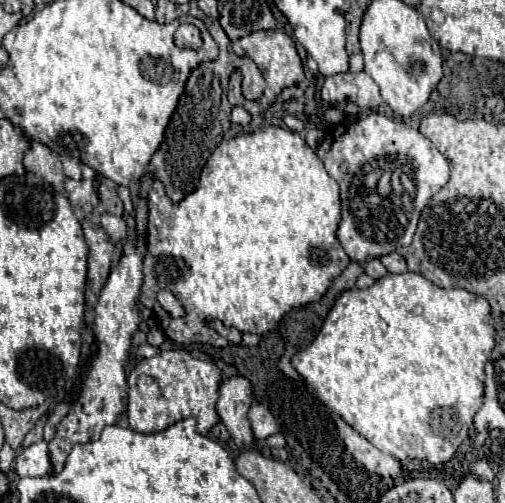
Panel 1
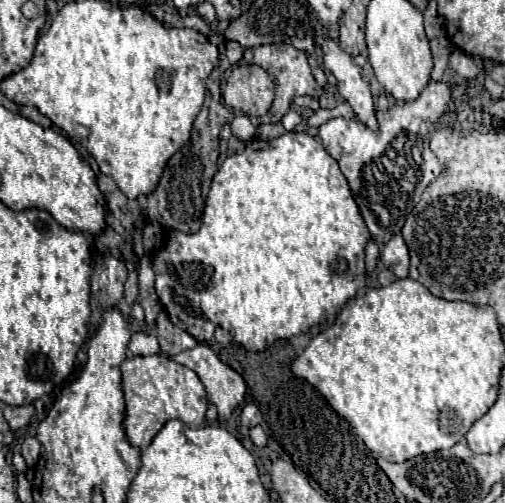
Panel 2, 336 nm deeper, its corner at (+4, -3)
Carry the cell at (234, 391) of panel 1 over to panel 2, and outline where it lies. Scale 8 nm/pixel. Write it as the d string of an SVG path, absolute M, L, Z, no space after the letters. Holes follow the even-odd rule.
M198 344L190 352L170 356L170 360L194 370L202 380L210 404L218 408L220 418L230 418L234 408L244 400L246 382L230 366L222 364L210 346Z

